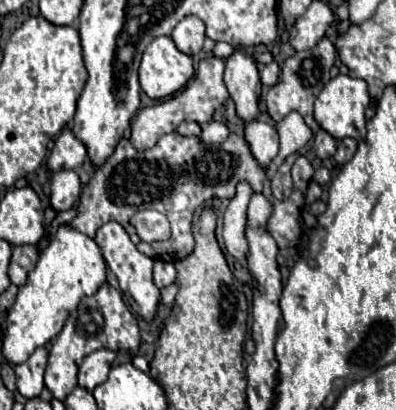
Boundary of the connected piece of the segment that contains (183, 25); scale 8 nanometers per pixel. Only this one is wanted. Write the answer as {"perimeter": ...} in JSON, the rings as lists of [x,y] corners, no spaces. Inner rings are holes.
{"perimeter":[[[187,16],[183,18],[175,28],[173,28],[173,34],[171,34],[175,46],[189,54],[189,56],[195,56],[201,52],[203,48],[203,40],[205,40],[205,24],[197,18],[197,16]]]}

